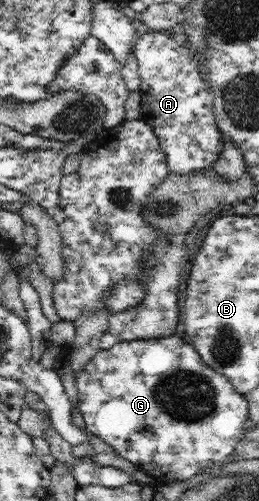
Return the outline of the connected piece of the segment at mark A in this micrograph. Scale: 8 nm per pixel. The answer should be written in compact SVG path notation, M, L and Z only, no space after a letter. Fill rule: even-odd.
M148 30L136 40L133 53L141 77L140 118L157 135L169 173L184 175L211 167L220 157L223 134L214 115L213 96L186 44L178 44L168 32Z

